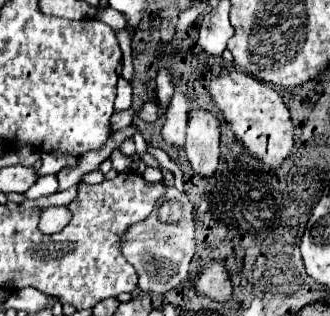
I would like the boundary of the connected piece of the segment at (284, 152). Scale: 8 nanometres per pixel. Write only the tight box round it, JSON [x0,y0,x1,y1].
[211,72,293,170]

